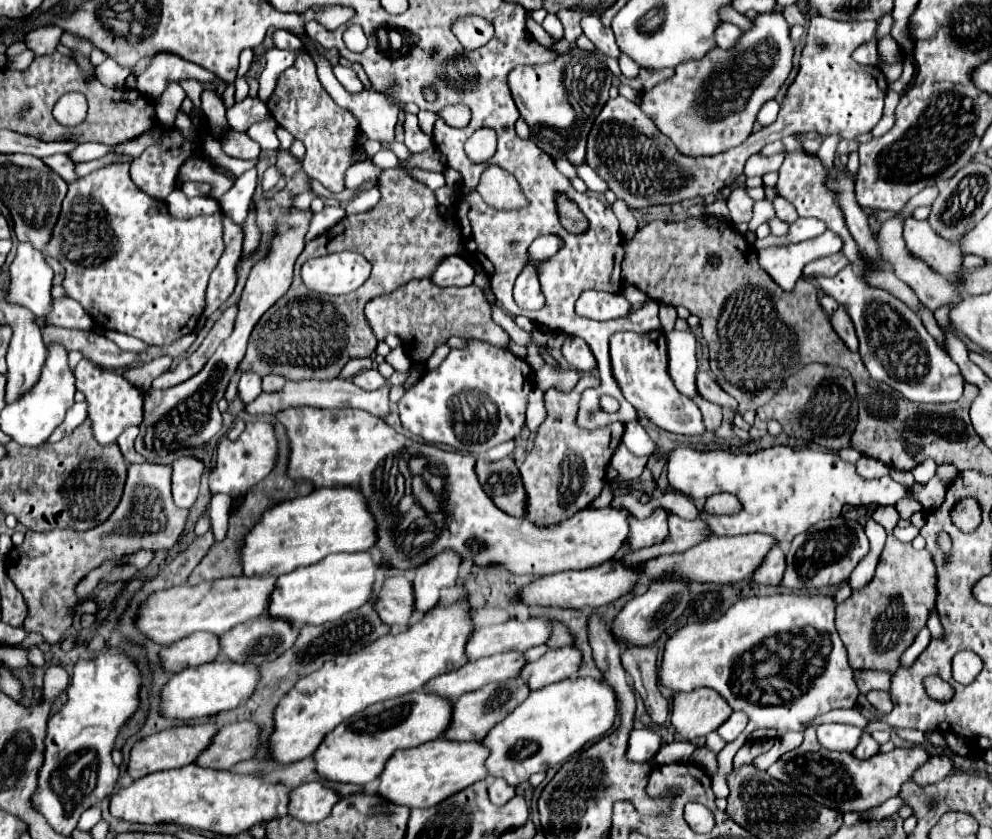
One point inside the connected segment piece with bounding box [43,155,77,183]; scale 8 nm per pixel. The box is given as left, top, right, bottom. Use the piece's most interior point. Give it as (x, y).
(61, 164)

